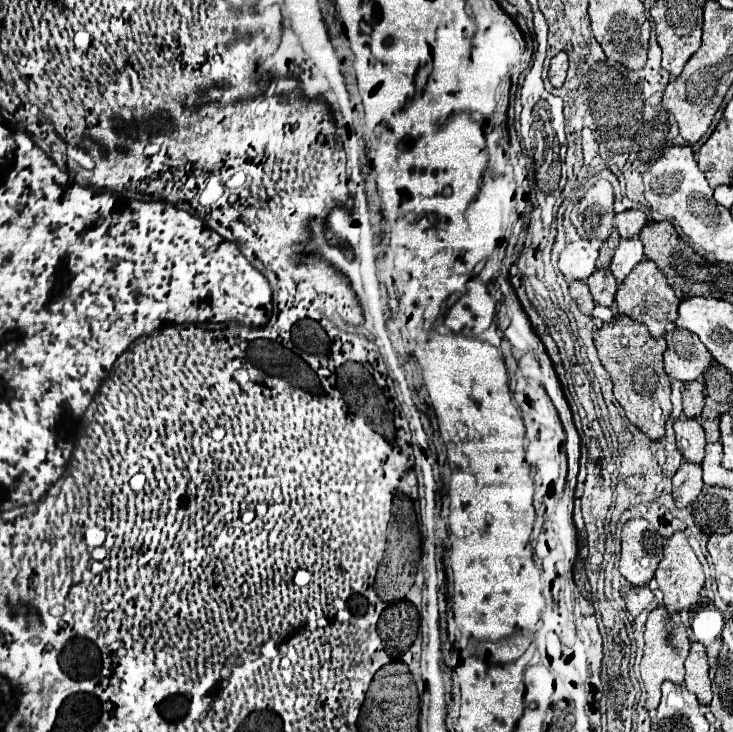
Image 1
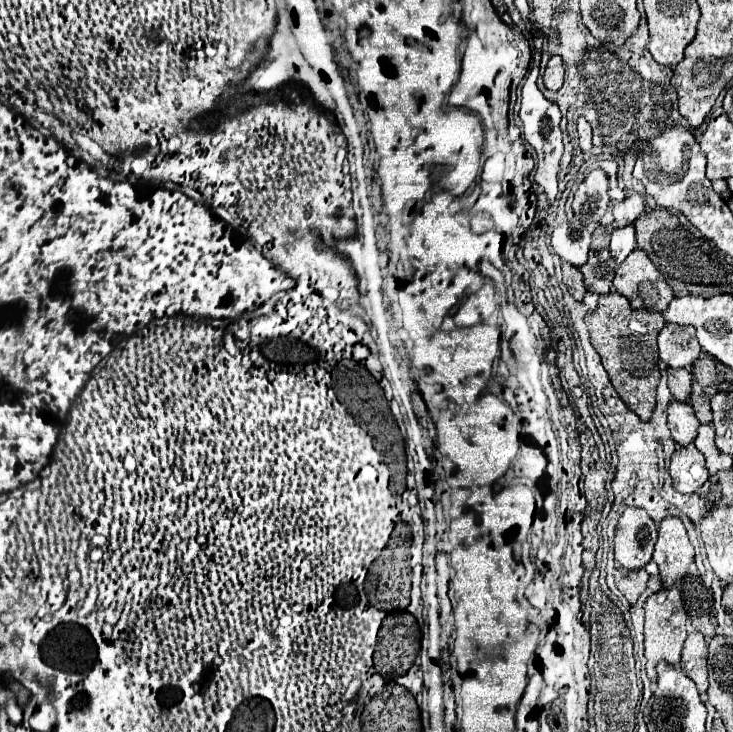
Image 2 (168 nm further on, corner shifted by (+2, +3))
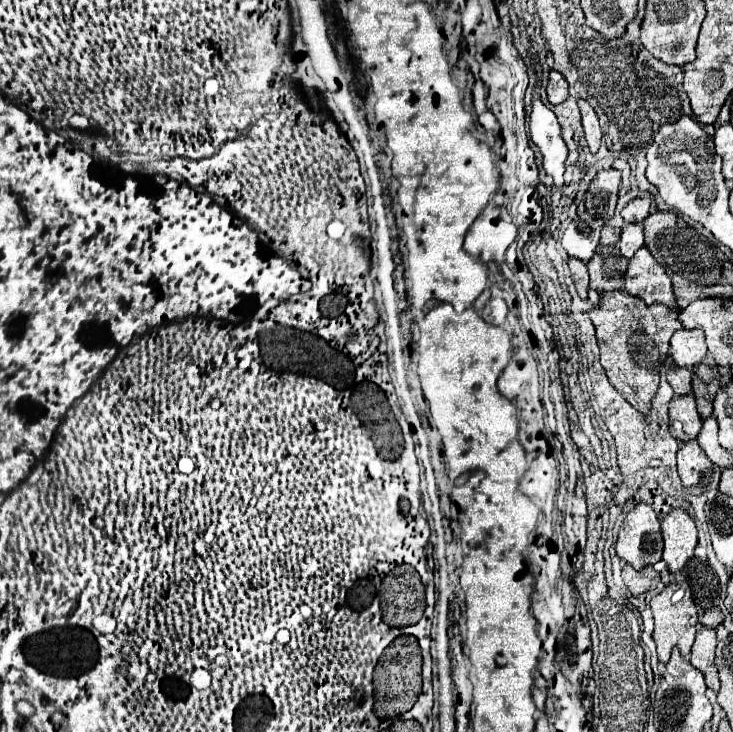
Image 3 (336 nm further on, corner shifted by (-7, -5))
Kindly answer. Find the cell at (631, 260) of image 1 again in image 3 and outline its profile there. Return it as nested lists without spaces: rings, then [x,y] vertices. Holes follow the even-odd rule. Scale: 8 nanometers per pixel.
[[[625,224],[619,240],[621,254],[629,260],[643,246],[643,226],[641,224]]]

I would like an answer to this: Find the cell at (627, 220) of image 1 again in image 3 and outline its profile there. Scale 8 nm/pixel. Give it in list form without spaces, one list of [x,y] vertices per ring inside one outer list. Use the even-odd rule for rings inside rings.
[[[635,198],[623,210],[621,216],[625,222],[643,222],[649,216],[649,198]]]

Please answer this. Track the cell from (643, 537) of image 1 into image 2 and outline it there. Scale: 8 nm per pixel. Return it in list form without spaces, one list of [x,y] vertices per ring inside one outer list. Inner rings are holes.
[[[630,506],[624,510],[614,532],[614,558],[626,570],[650,562],[656,544],[656,524],[646,510]]]

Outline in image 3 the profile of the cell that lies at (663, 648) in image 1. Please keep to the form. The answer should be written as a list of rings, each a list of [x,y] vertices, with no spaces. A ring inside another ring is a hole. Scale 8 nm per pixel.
[[[671,582],[651,600],[651,610],[655,618],[655,632],[653,638],[657,642],[659,662],[667,664],[669,654],[673,648],[679,648],[681,656],[687,658],[689,650],[695,640],[695,626],[697,626],[697,608],[691,600],[689,588],[685,588],[685,596],[681,602],[671,604],[673,592],[681,588],[677,582]]]

